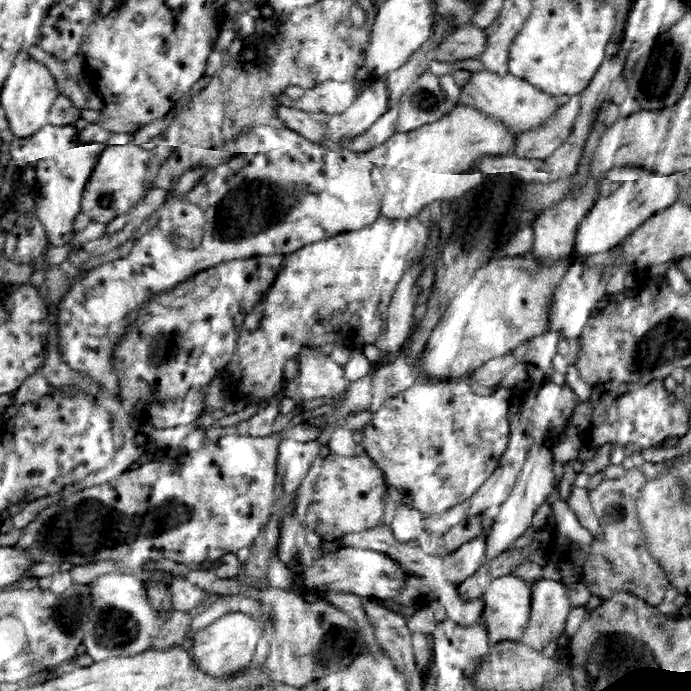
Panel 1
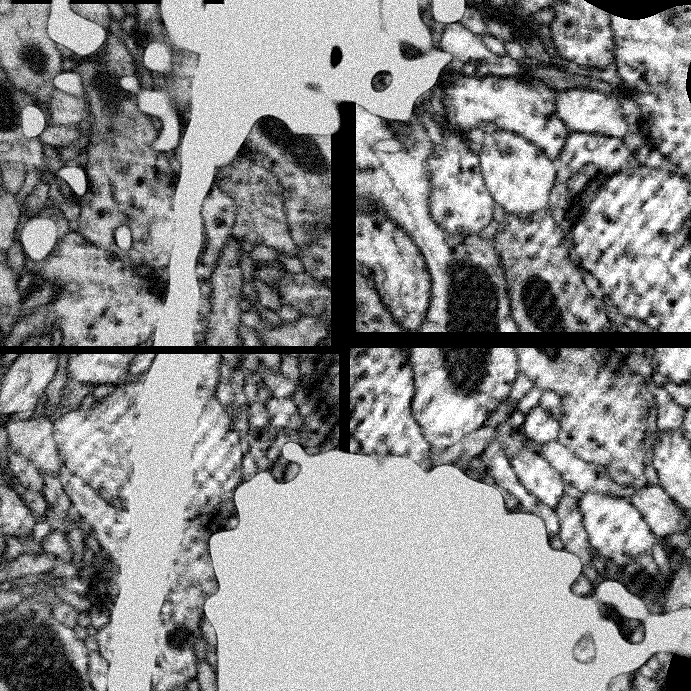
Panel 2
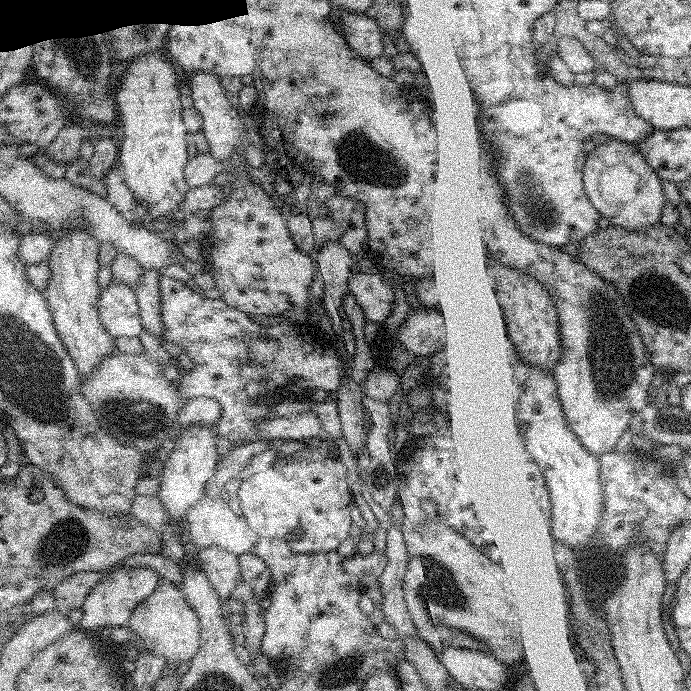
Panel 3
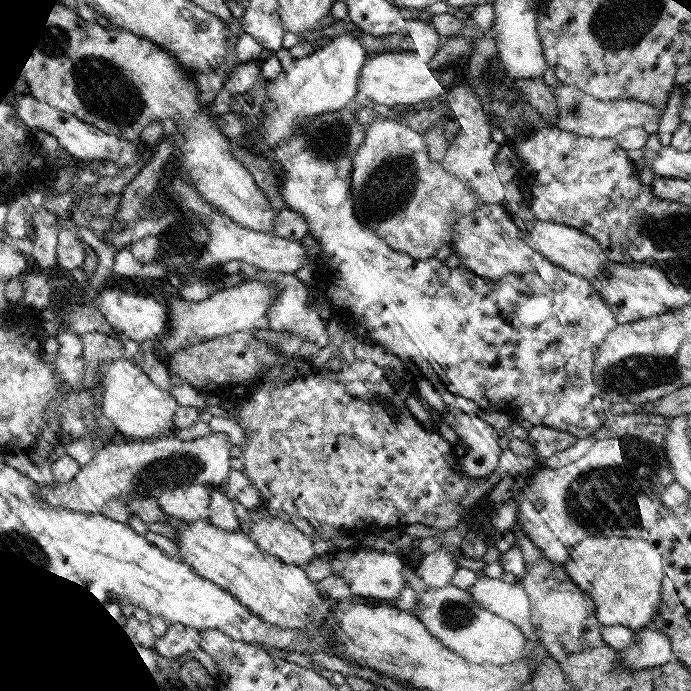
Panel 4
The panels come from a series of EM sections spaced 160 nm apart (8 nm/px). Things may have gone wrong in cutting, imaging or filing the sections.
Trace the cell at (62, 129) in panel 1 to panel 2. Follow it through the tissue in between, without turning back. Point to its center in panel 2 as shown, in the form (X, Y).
(461, 202)

